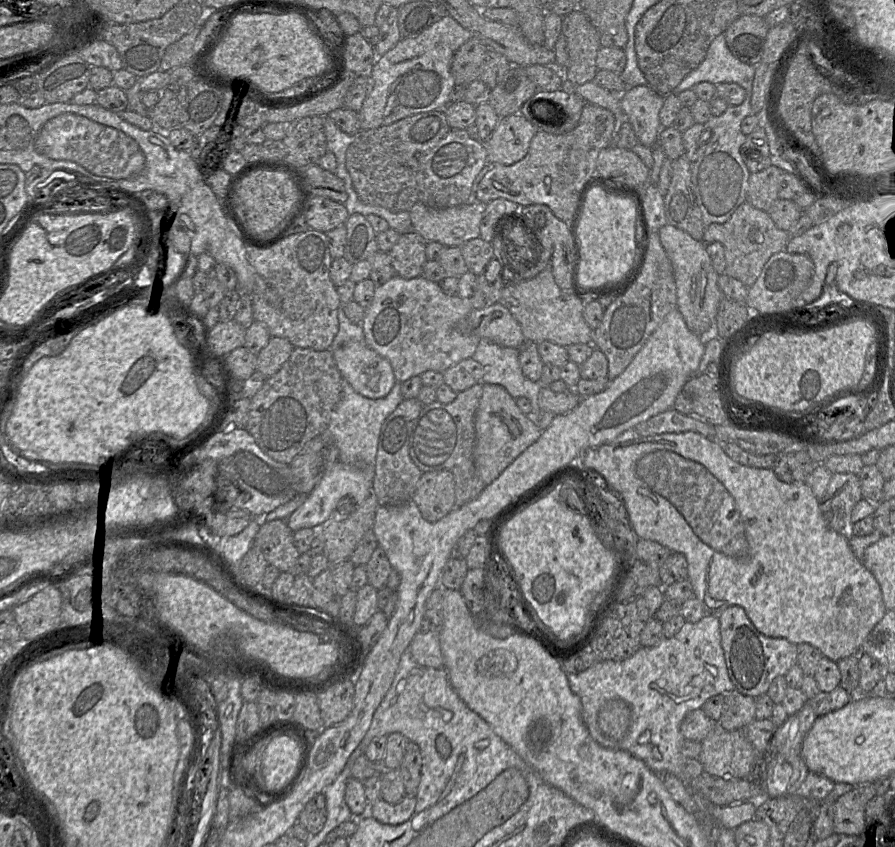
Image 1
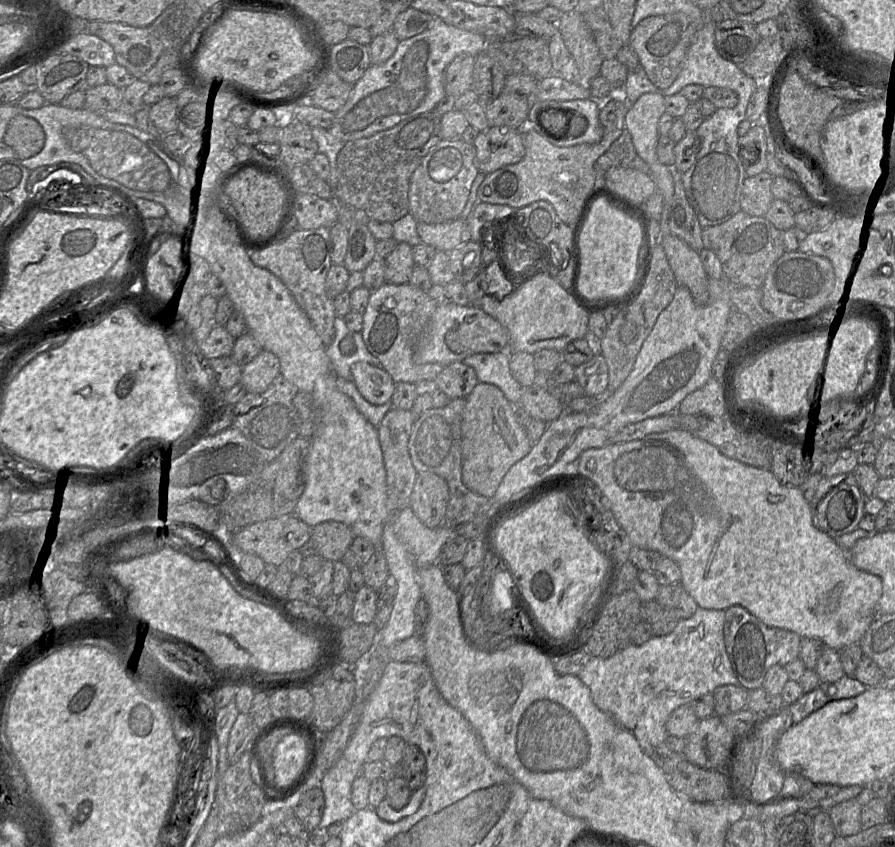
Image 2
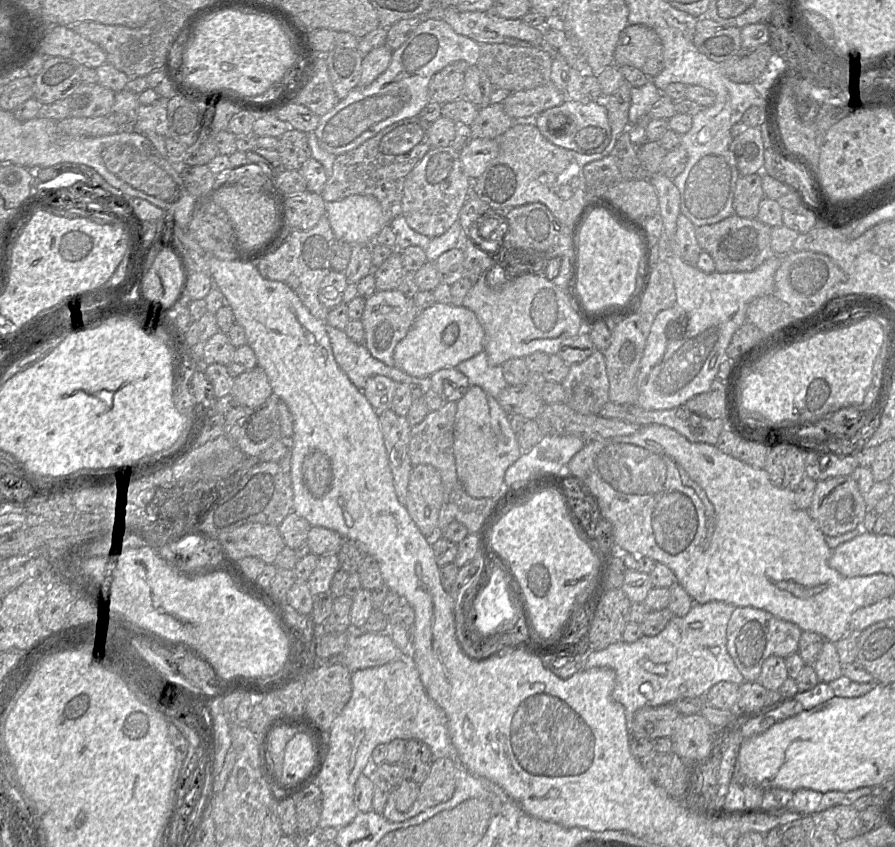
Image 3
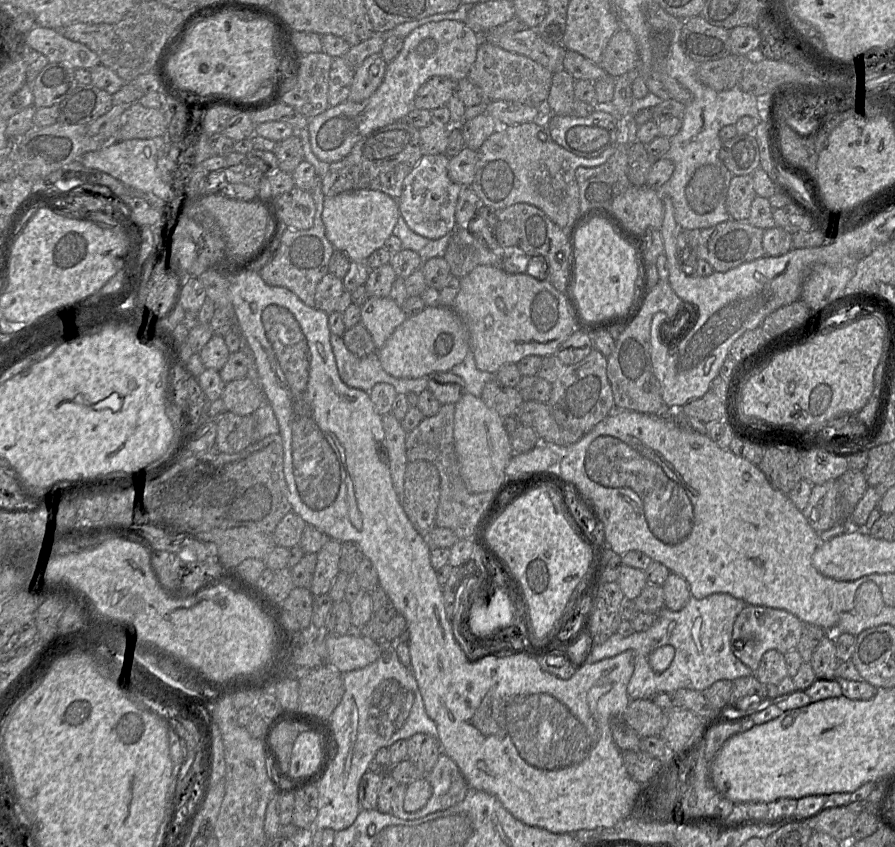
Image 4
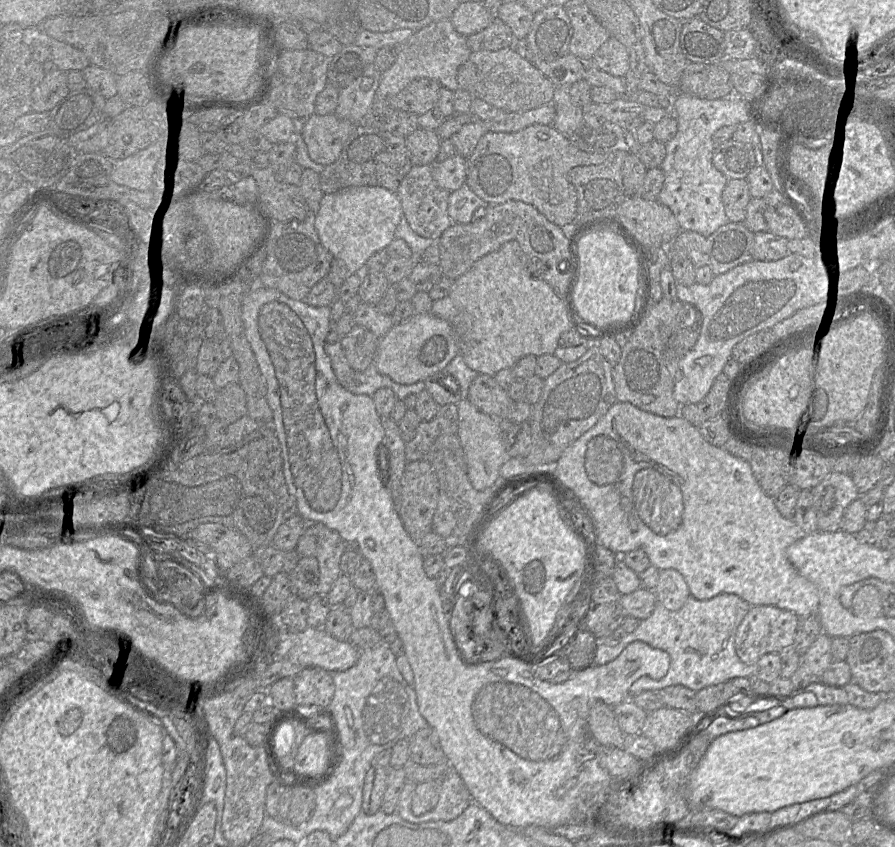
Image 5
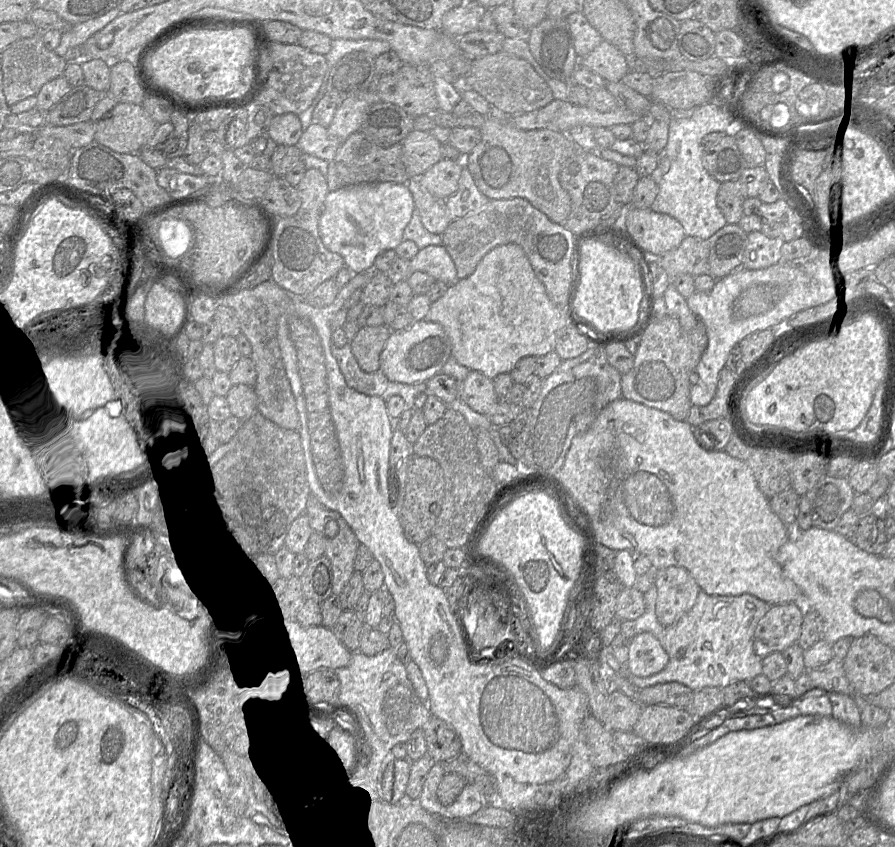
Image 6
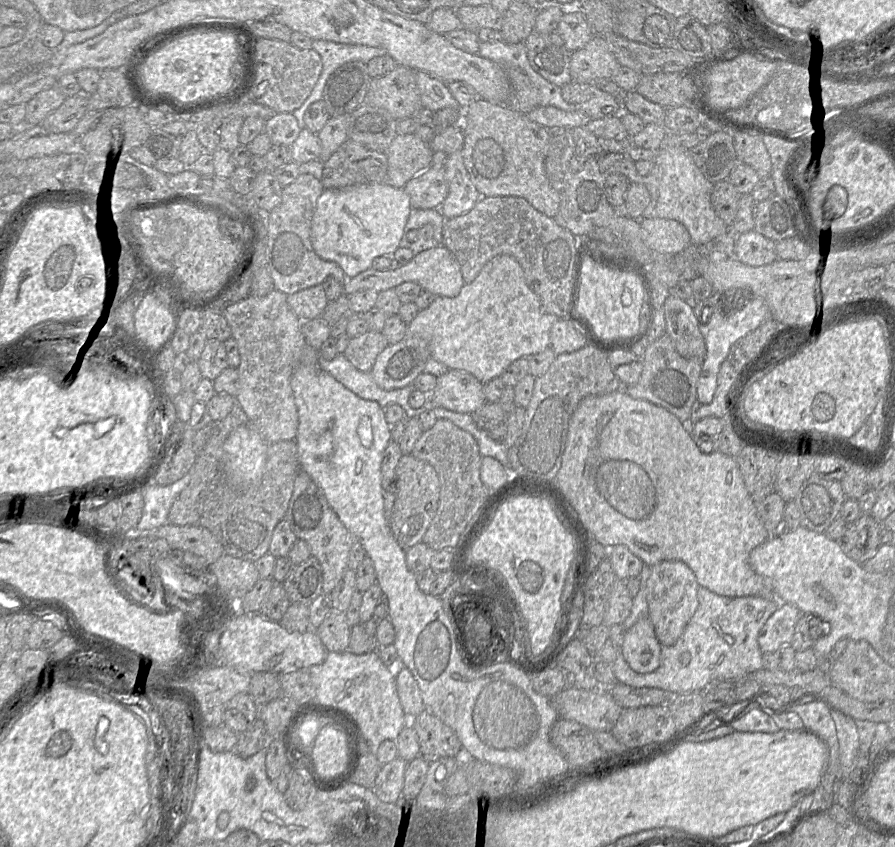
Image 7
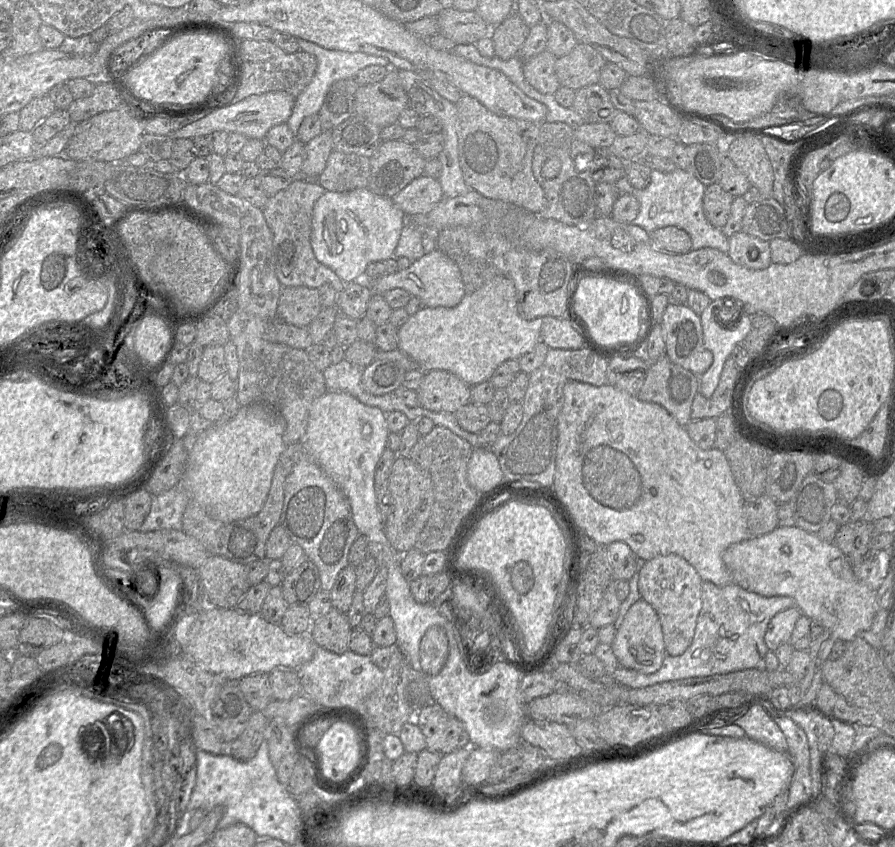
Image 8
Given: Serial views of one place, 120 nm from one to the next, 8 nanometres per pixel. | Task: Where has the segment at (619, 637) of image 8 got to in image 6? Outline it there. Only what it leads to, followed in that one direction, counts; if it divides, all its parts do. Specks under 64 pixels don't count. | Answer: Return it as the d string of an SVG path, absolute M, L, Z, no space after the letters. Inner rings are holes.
M650 632L635 635L628 641L628 668L637 677L649 677L662 671L669 656L660 641Z

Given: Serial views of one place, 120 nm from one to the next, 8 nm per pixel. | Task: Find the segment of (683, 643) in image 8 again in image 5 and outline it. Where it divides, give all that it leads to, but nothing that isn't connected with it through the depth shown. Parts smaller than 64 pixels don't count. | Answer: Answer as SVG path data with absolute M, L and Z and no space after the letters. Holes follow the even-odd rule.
M673 568L660 570L654 592L657 602L670 611L679 610L690 596L690 590L683 575Z

